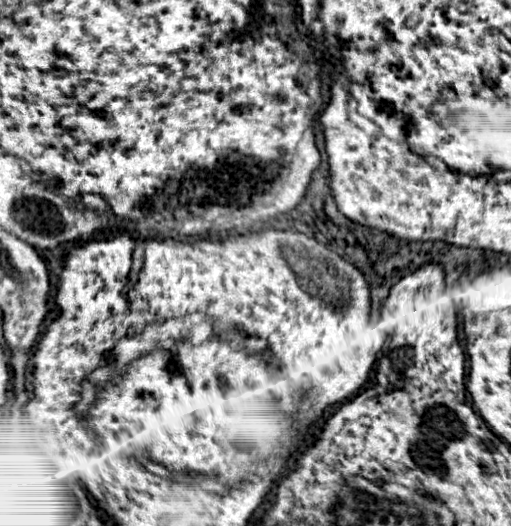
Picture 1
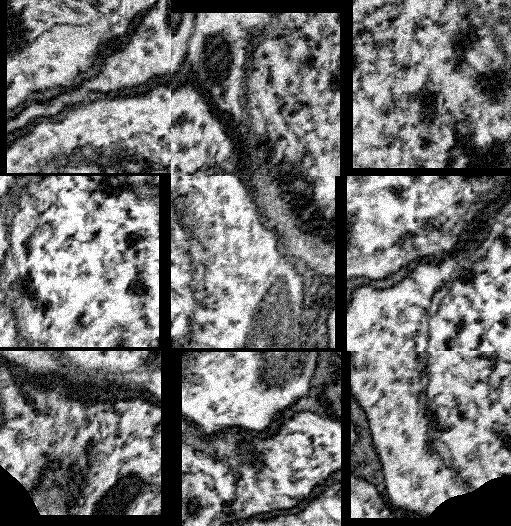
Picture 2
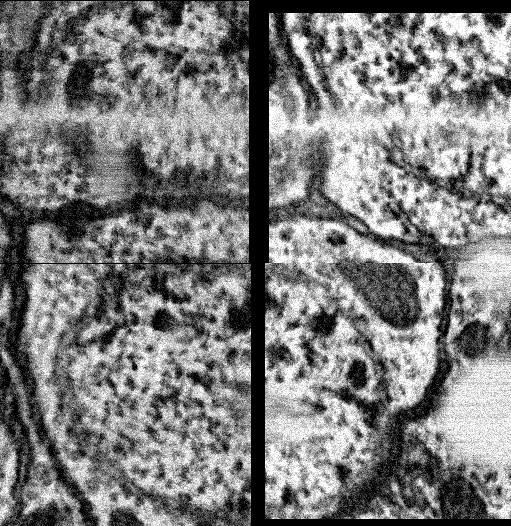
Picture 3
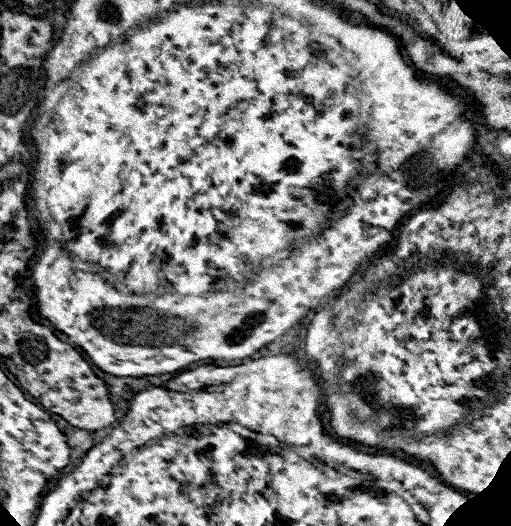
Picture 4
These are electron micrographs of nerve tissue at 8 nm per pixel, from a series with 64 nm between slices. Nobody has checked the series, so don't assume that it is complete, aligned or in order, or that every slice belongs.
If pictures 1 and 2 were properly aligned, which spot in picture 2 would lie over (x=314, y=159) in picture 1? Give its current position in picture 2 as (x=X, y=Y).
(x=380, y=280)

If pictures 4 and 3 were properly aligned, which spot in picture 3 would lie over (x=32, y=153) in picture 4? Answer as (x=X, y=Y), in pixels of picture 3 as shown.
(x=365, y=500)

